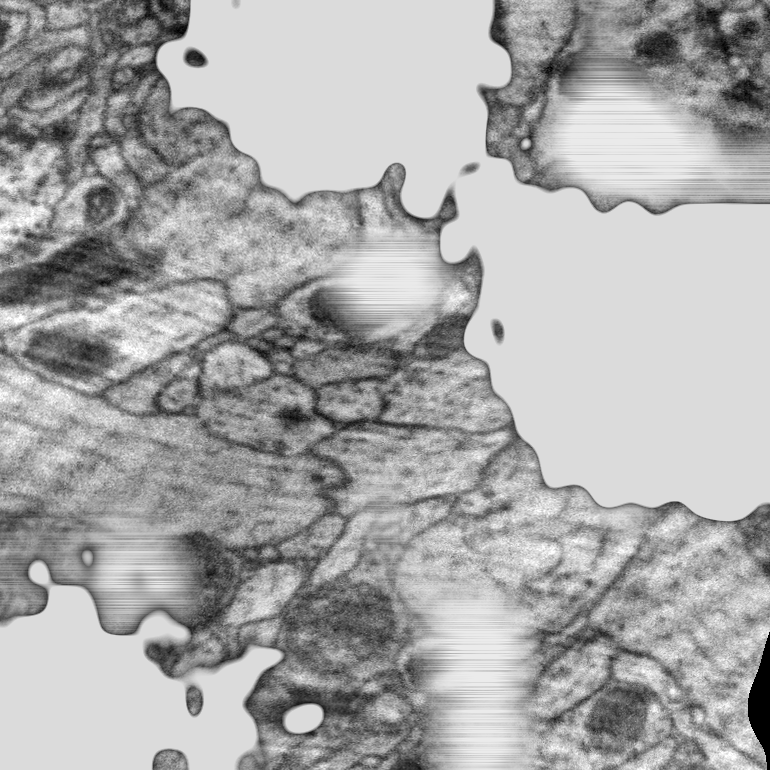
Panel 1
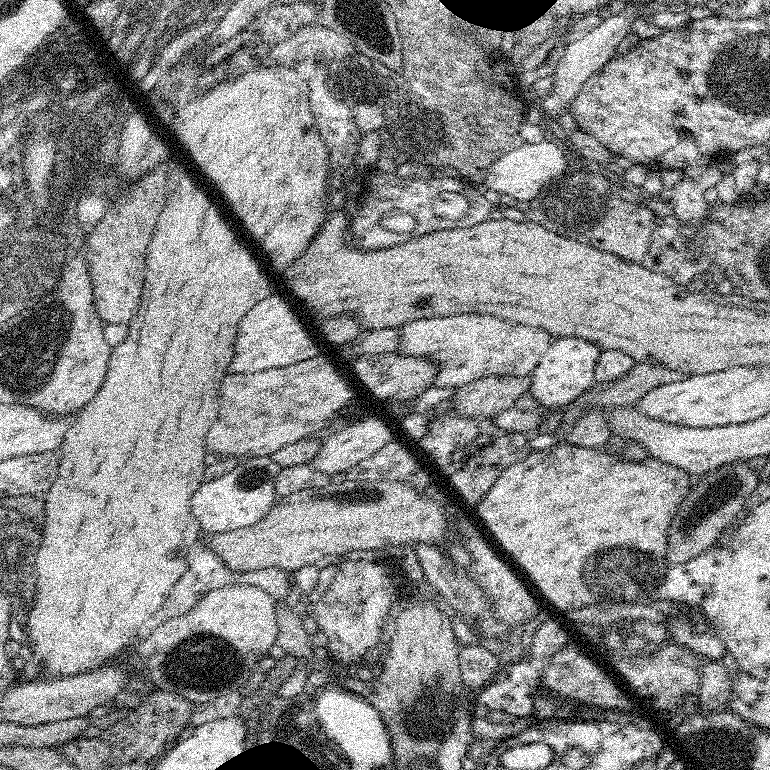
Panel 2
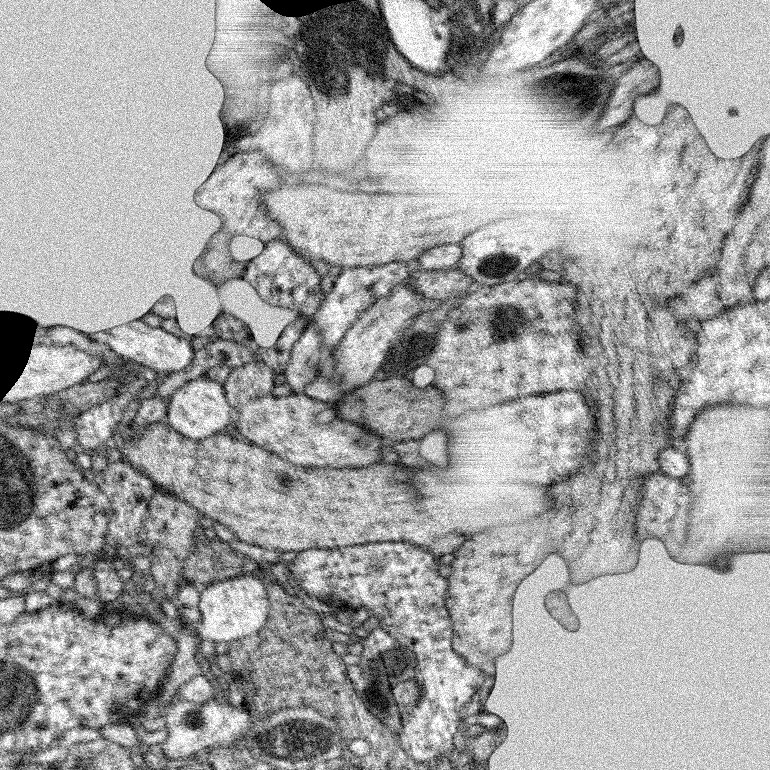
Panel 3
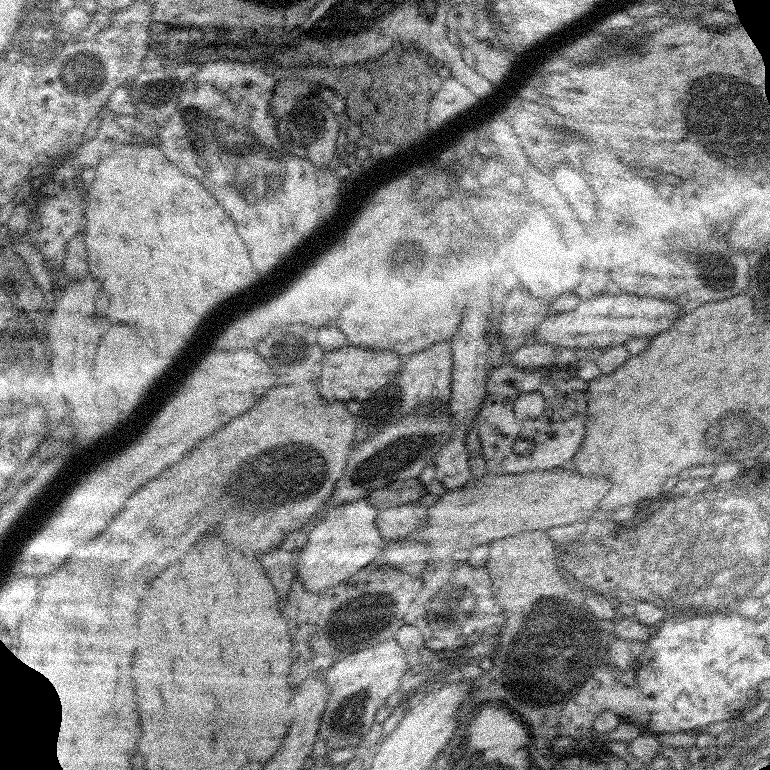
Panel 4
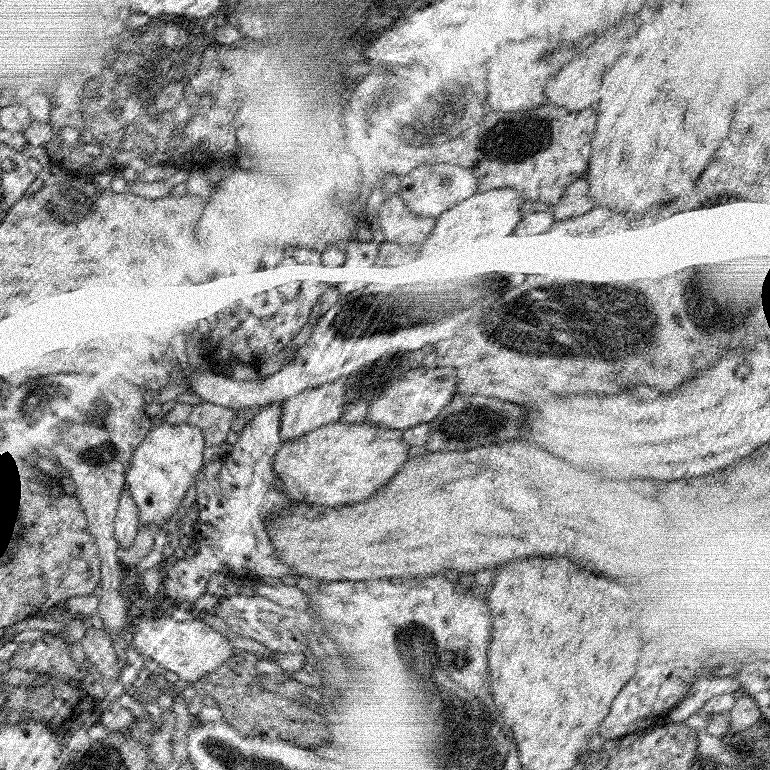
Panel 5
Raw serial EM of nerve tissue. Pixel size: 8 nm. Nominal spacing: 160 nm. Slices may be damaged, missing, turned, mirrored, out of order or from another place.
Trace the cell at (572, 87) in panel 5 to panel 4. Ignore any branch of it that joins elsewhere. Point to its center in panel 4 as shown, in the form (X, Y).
(312, 696)

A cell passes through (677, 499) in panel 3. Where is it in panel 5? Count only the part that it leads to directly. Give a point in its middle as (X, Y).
(614, 529)

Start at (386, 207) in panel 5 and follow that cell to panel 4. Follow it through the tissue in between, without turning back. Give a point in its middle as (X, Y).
(397, 522)

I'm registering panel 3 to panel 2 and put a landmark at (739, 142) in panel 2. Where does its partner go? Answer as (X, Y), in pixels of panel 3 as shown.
(29, 625)

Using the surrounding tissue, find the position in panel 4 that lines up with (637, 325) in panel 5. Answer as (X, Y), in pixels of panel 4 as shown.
(186, 517)

